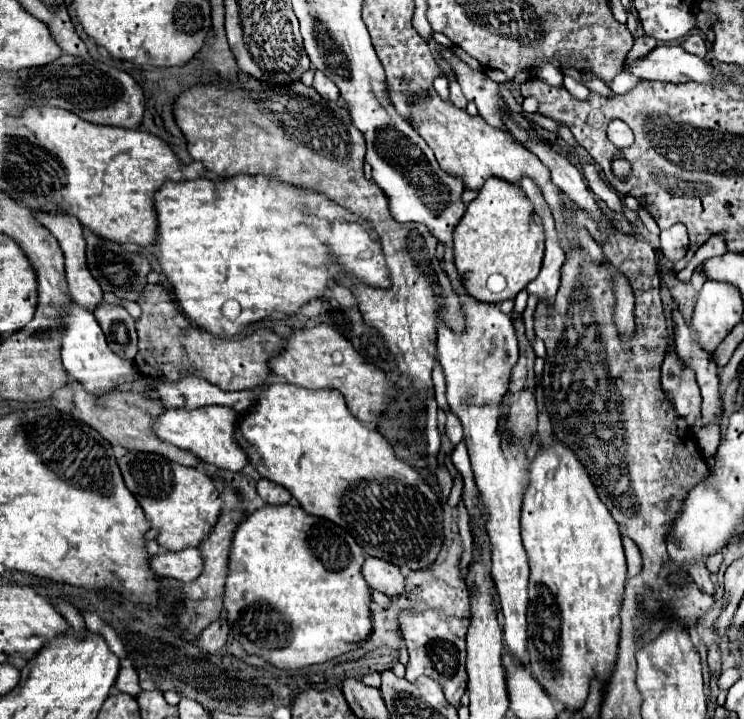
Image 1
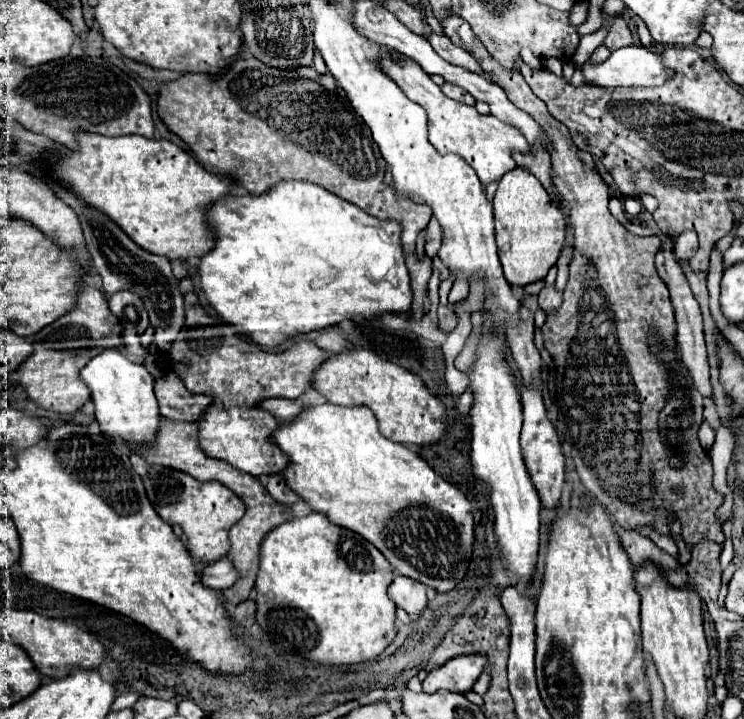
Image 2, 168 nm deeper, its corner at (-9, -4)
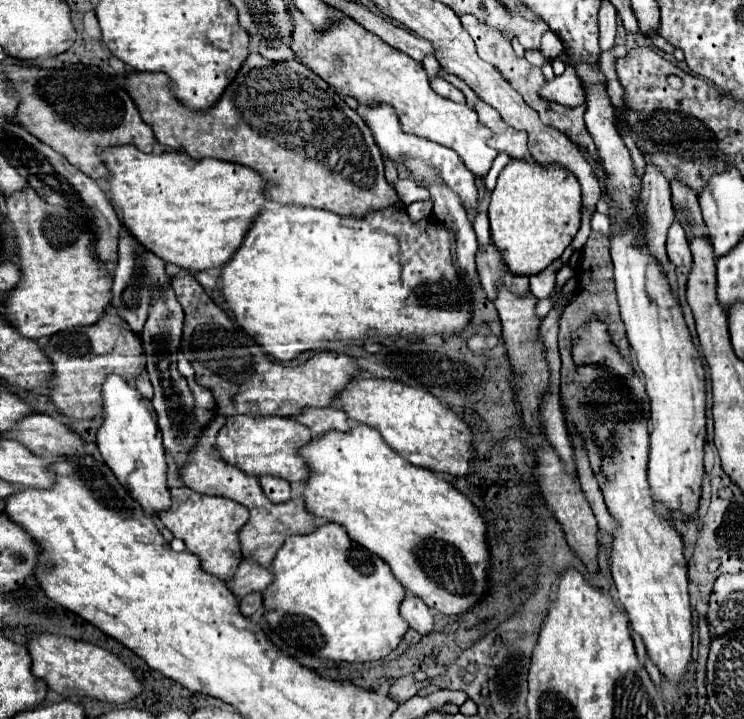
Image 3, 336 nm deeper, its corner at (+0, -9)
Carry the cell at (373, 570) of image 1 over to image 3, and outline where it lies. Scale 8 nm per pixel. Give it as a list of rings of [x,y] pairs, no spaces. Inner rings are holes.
[[[407,594],[401,602],[401,618],[409,624],[409,628],[417,630],[419,634],[429,634],[433,630],[433,616],[429,608],[421,602],[421,598]]]

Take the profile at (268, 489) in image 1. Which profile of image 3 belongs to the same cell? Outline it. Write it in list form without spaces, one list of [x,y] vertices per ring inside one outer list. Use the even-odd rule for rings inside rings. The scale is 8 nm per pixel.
[[[263,476],[261,478],[261,488],[273,504],[281,504],[281,502],[287,502],[291,498],[291,488],[289,488],[287,480],[273,478],[273,476]]]

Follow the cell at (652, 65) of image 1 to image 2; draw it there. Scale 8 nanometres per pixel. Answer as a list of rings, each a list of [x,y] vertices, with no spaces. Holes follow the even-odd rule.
[[[630,45],[616,49],[604,63],[592,63],[586,61],[584,67],[580,67],[586,85],[596,85],[596,87],[656,87],[662,85],[668,77],[674,75],[674,71],[664,69],[662,59],[658,53],[642,47],[642,45]]]

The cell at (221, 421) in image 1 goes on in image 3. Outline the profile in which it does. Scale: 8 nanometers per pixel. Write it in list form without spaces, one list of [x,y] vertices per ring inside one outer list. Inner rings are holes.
[[[233,416],[227,418],[225,426],[219,430],[215,440],[215,450],[221,454],[223,462],[241,468],[249,476],[279,476],[287,482],[301,482],[307,476],[305,462],[297,456],[297,448],[307,444],[313,434],[307,428],[301,428],[291,418],[279,416]]]

